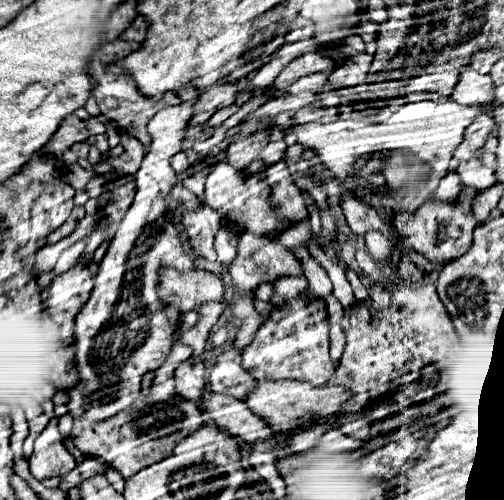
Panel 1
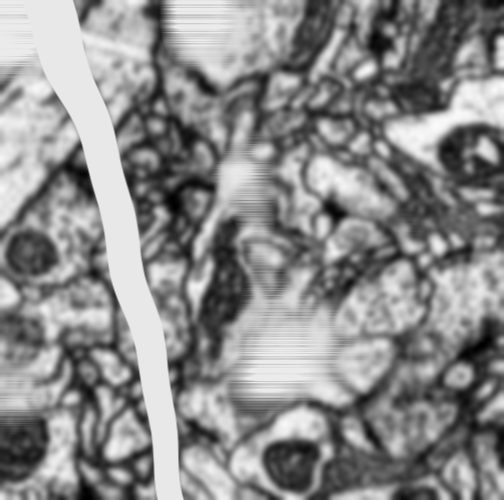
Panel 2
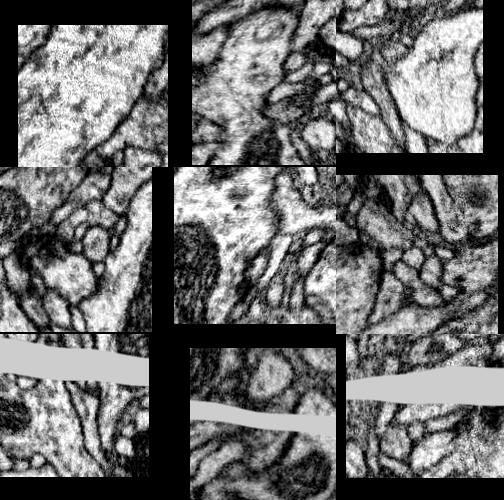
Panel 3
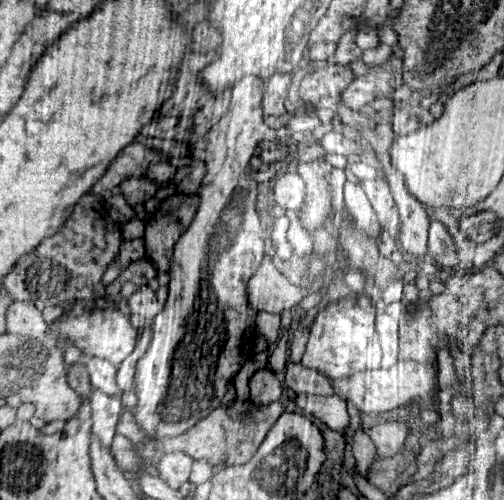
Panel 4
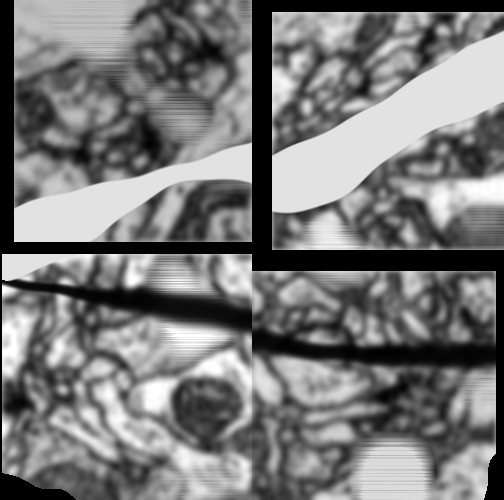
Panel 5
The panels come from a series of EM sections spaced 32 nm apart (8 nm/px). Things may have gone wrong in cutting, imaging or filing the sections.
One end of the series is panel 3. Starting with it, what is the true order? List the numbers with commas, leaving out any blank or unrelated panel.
3, 4, 5, 1, 2

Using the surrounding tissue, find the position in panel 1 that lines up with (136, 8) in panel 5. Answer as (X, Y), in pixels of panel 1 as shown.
(59, 117)

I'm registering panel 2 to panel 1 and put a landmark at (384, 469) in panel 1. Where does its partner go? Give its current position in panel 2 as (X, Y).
(497, 424)

